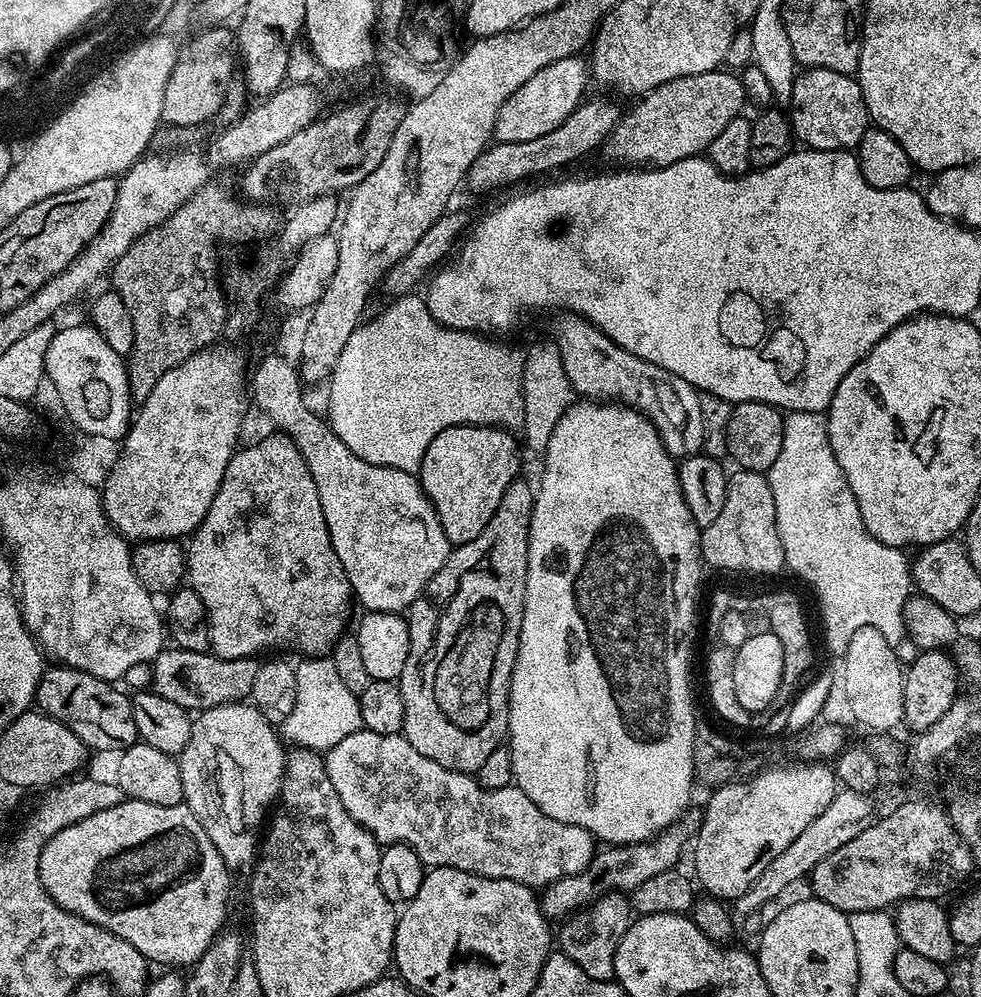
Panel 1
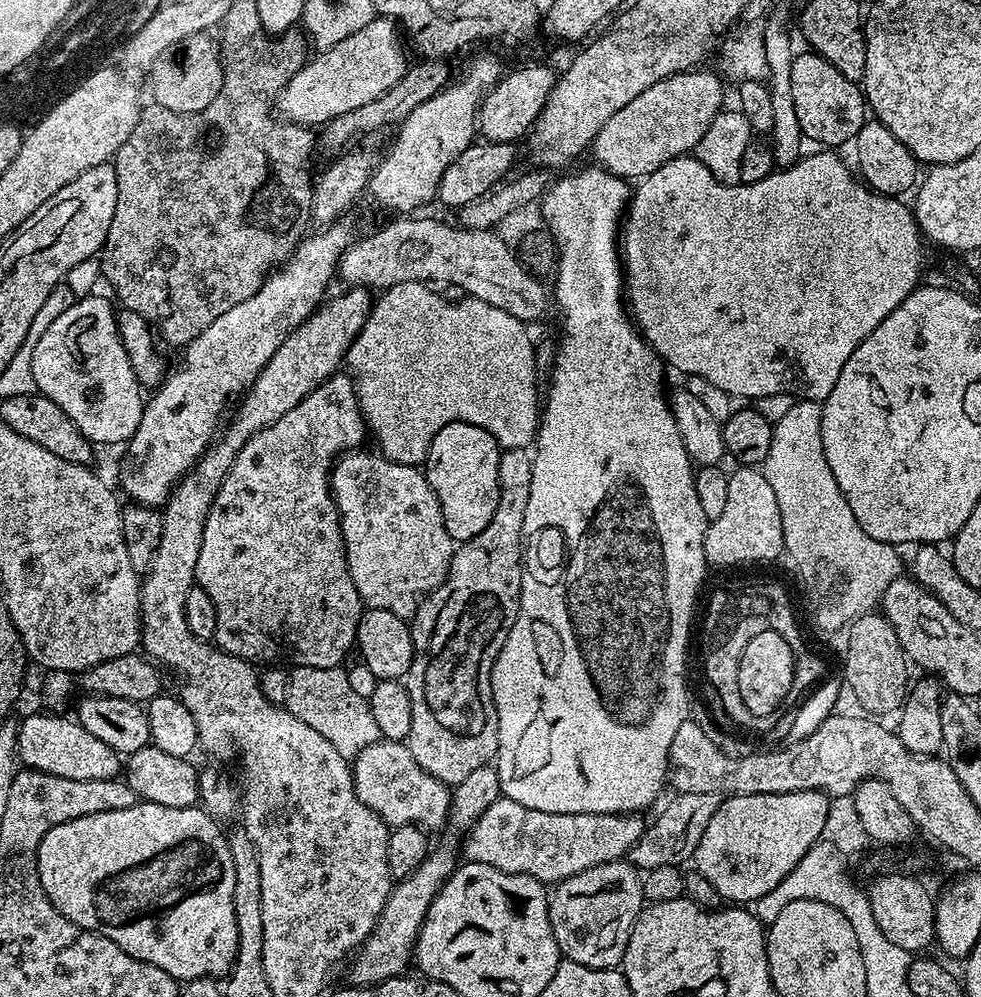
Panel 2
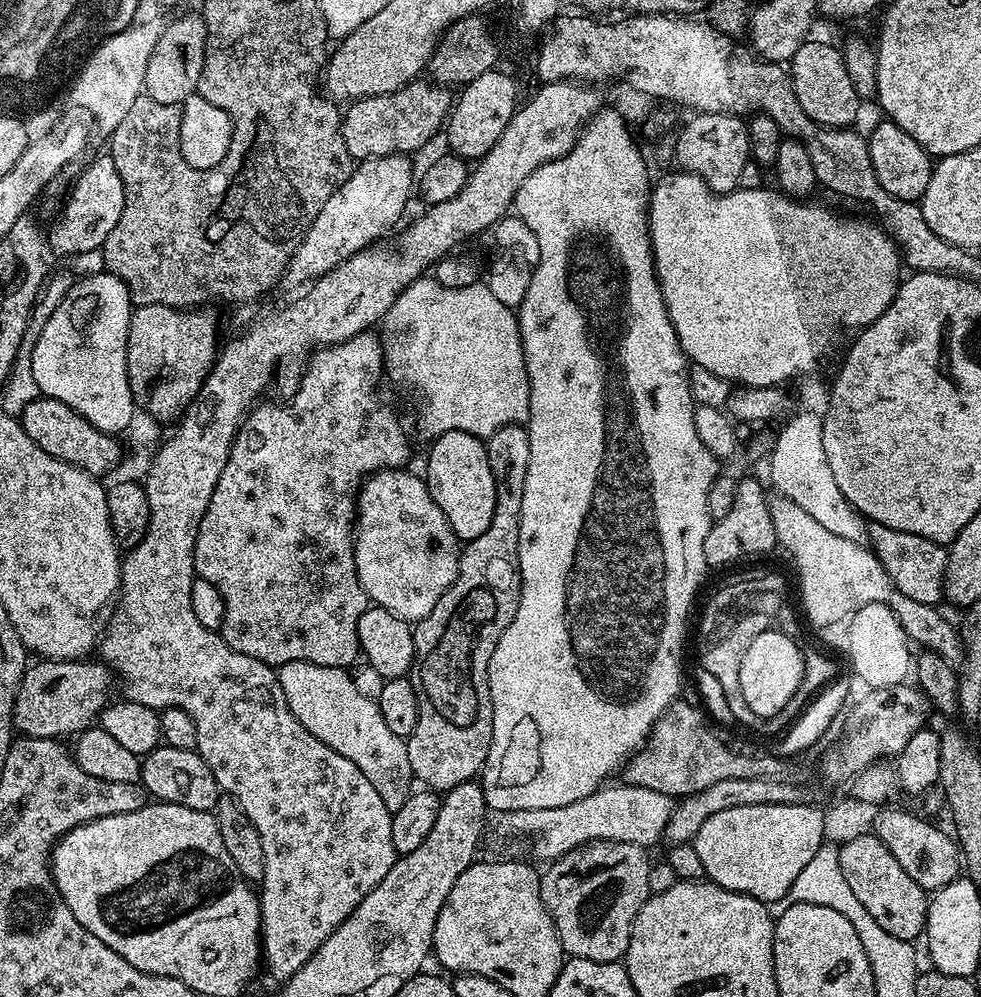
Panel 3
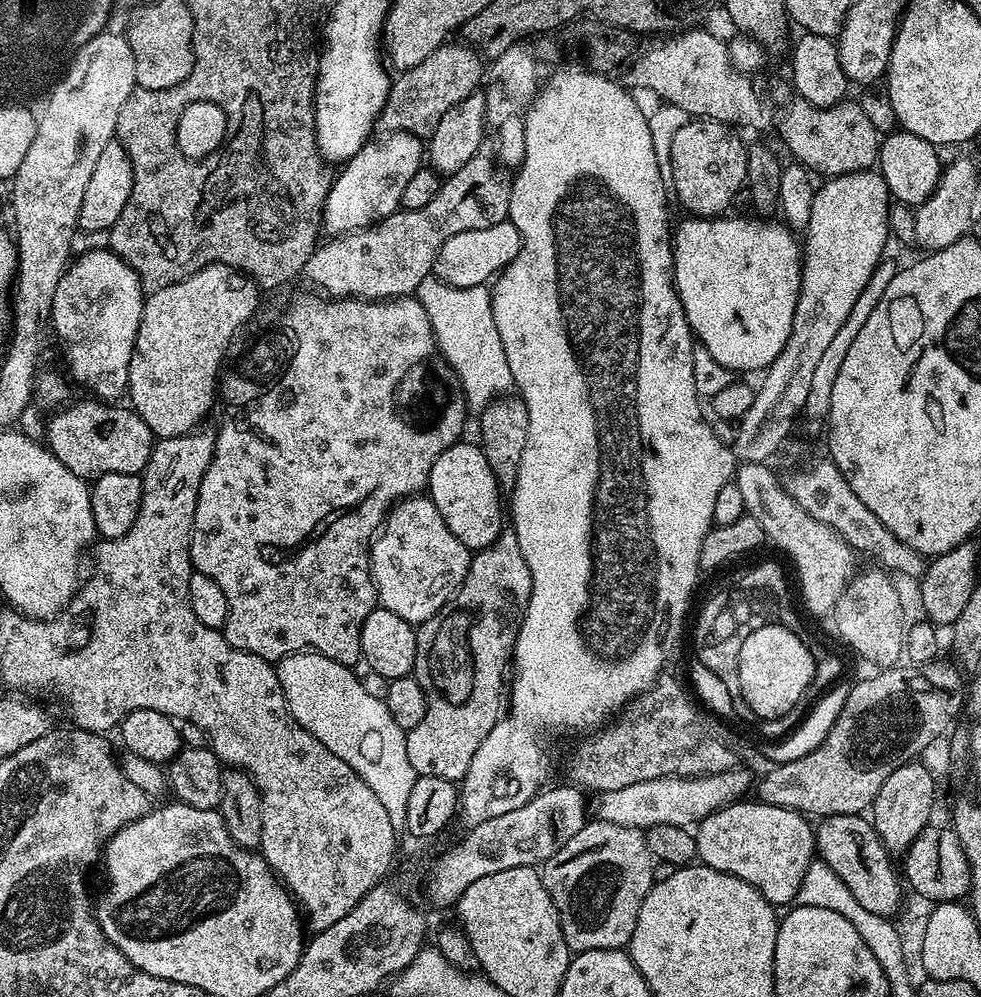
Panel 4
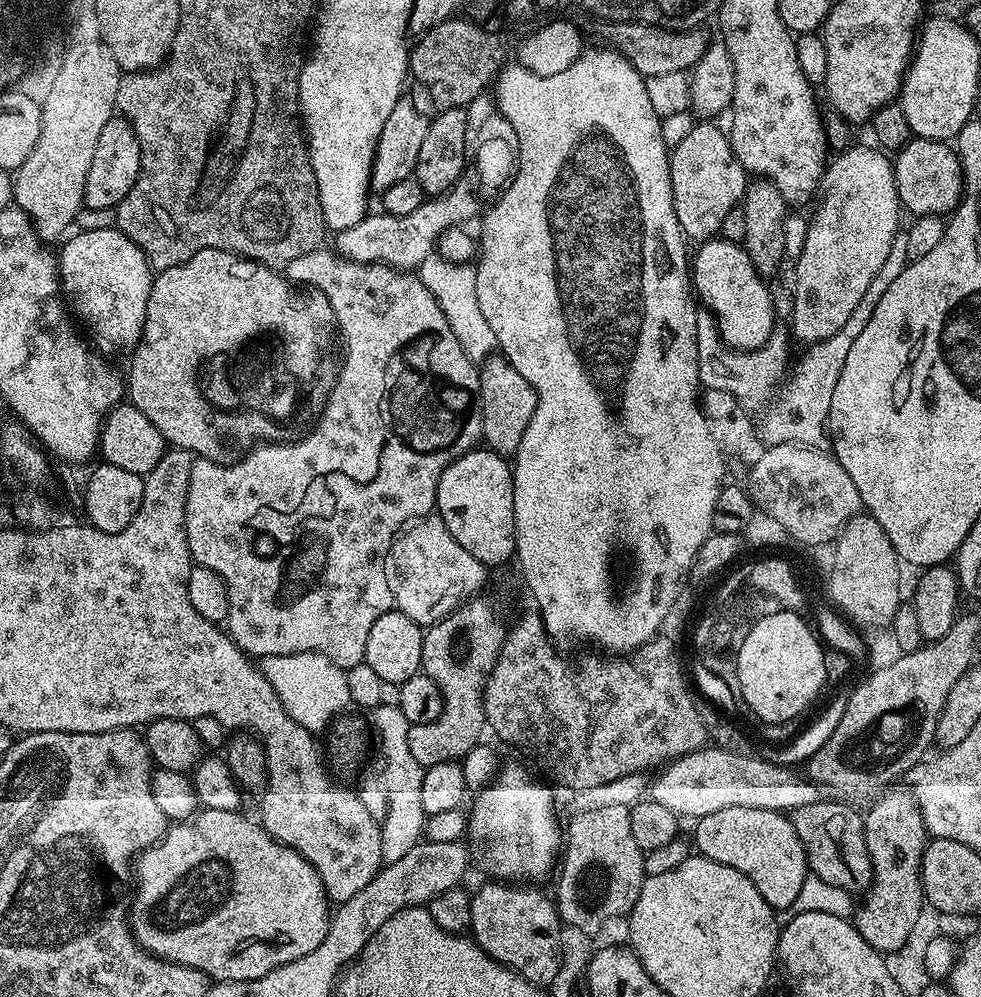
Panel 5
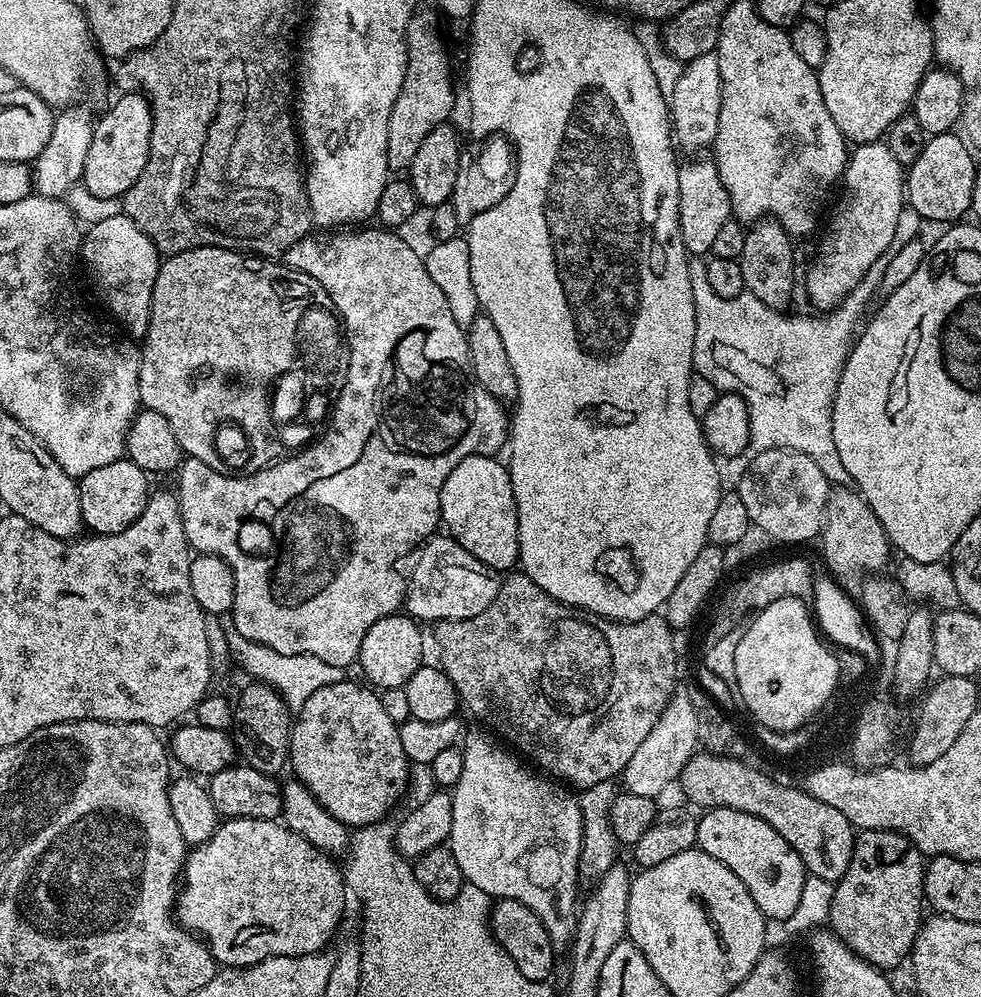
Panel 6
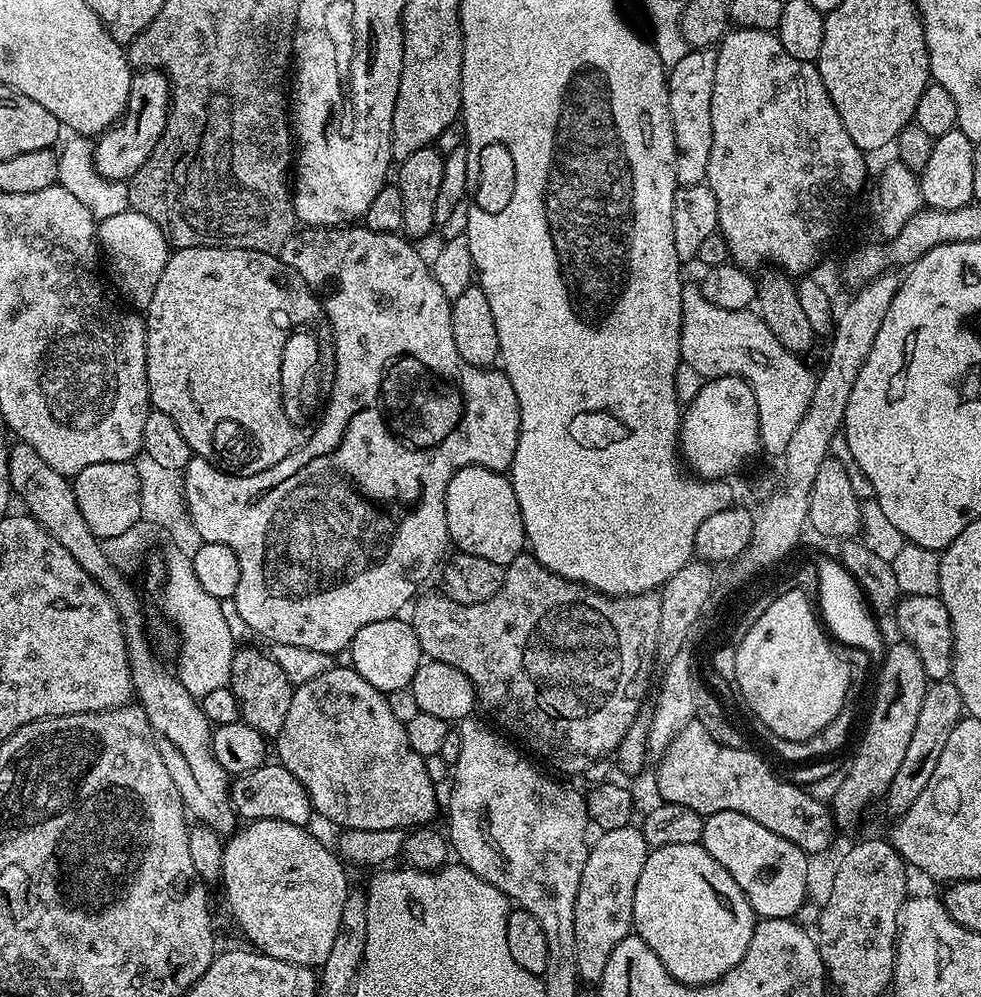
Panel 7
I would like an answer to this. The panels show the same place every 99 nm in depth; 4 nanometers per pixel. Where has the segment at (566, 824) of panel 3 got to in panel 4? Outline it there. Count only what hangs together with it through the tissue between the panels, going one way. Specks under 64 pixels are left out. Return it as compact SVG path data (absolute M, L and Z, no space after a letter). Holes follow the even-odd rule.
M737 766L729 772L709 776L663 776L646 782L634 782L634 786L622 786L622 790L599 793L594 812L606 822L618 826L636 827L647 830L654 826L678 826L691 829L727 804L737 803L744 792L753 787L754 776L747 767Z

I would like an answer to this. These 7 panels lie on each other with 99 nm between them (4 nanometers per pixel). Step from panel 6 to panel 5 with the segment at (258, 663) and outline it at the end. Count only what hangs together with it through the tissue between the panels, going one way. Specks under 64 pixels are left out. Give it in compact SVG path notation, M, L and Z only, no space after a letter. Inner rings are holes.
M317 652L265 656L258 667L266 682L270 682L274 694L278 694L278 702L282 702L286 714L290 714L298 726L310 733L320 734L324 727L327 729L337 719L335 716L352 700L349 673Z

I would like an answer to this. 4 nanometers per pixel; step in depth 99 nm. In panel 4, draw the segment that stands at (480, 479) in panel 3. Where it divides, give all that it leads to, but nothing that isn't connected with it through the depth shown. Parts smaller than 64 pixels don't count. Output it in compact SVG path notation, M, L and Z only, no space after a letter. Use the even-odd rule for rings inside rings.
M457 442L438 454L438 462L434 462L430 470L426 492L434 506L438 506L442 522L450 526L450 534L454 534L462 546L479 550L490 546L498 534L505 531L506 508L500 505L501 486L494 478L494 470L490 470L490 462L486 462L486 454L479 443L464 443Z

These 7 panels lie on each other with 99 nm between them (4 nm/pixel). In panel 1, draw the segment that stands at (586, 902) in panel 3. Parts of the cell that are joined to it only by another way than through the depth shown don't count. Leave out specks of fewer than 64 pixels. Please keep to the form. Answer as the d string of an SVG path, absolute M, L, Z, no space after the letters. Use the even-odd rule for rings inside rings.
M609 893L585 909L570 916L560 932L558 930L558 946L562 953L576 965L583 968L587 977L595 981L611 980L615 977L613 970L614 954L617 952L618 942L626 932L632 921L631 903L621 893Z

